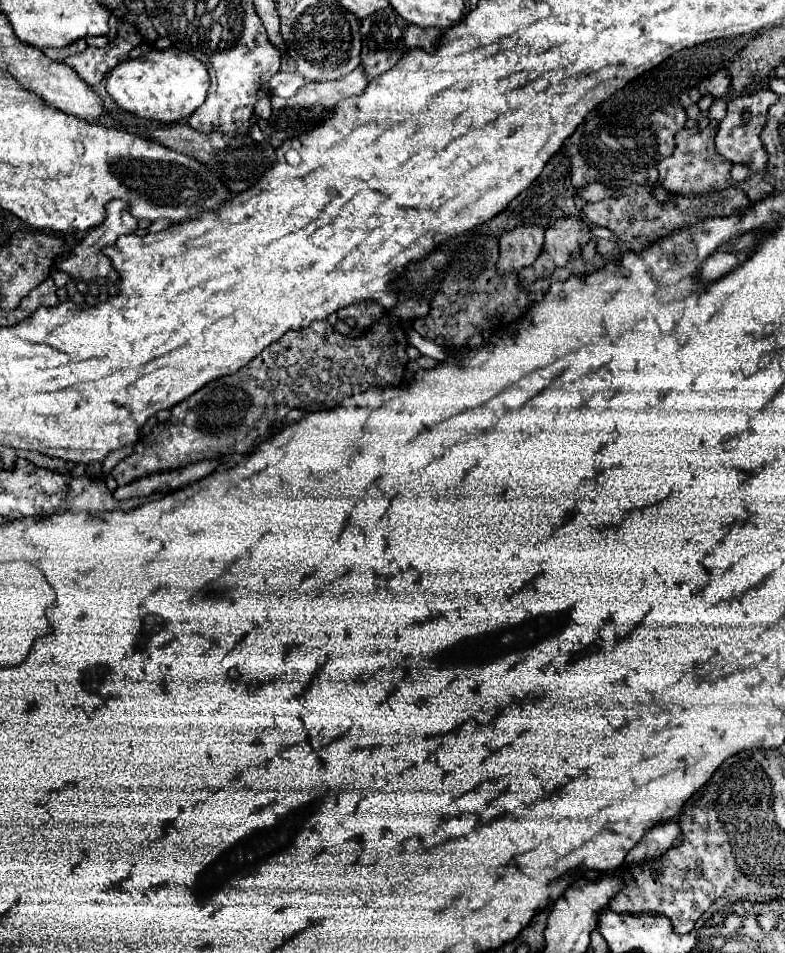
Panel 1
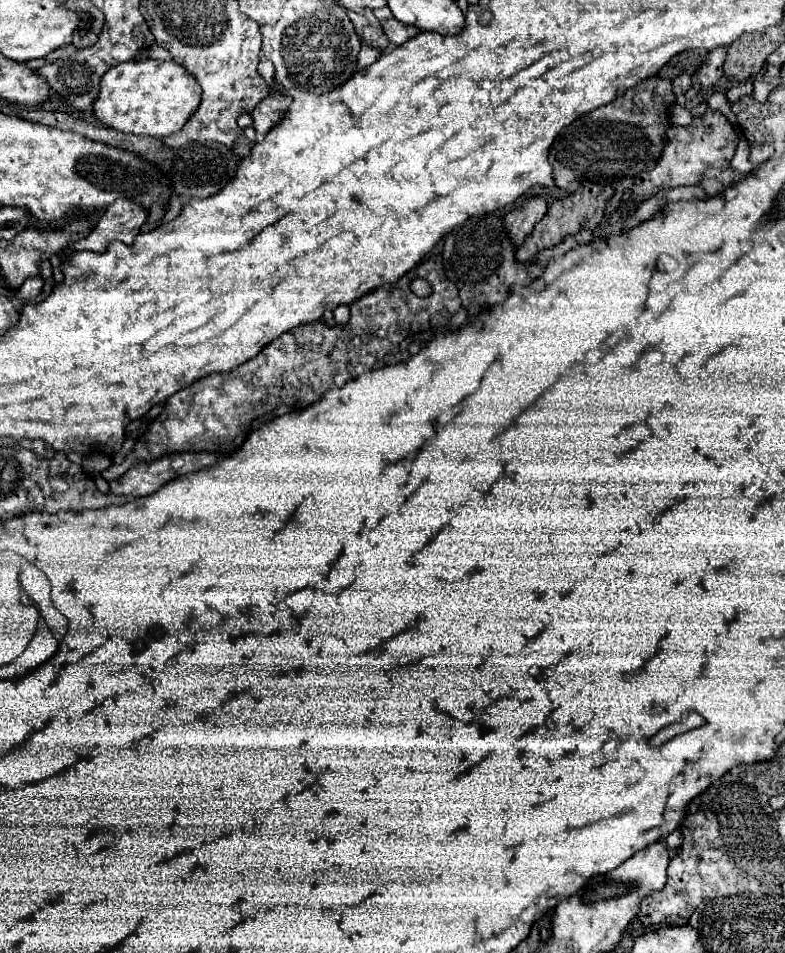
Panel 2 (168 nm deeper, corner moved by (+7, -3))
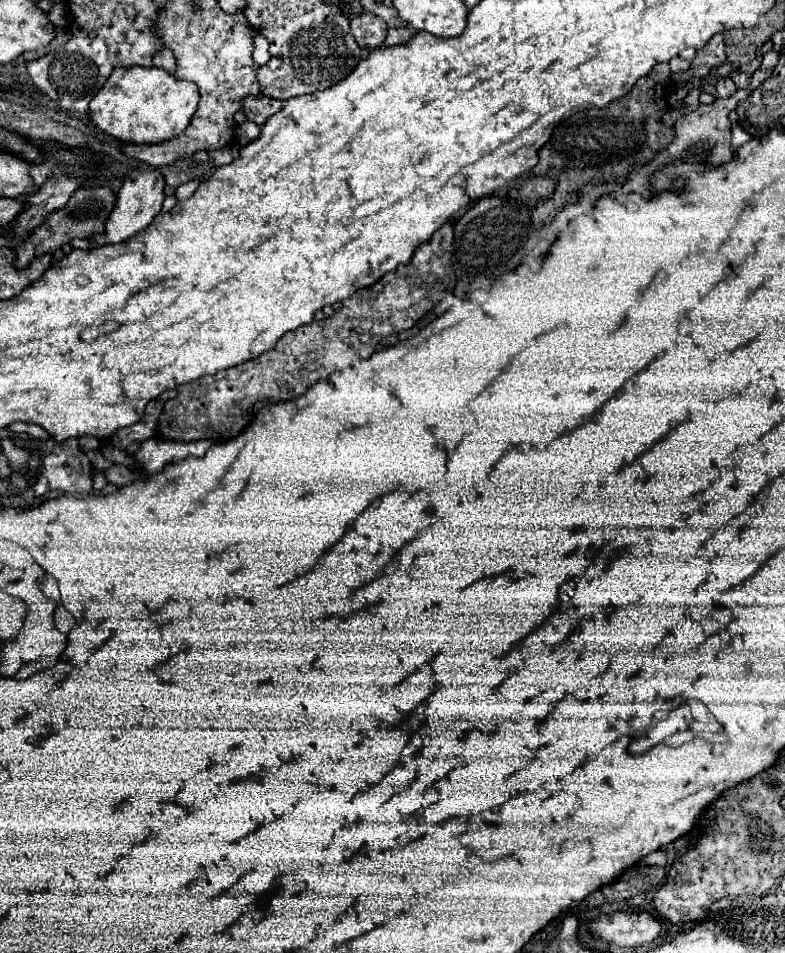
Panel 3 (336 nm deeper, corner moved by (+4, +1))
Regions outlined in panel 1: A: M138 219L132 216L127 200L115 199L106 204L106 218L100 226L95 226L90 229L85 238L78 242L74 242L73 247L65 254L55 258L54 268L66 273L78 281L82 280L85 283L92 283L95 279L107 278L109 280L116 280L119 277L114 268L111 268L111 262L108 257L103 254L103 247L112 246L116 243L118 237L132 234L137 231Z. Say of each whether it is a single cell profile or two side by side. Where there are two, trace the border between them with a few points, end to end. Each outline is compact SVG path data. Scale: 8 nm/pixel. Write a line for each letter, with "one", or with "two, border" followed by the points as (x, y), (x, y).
A: one

